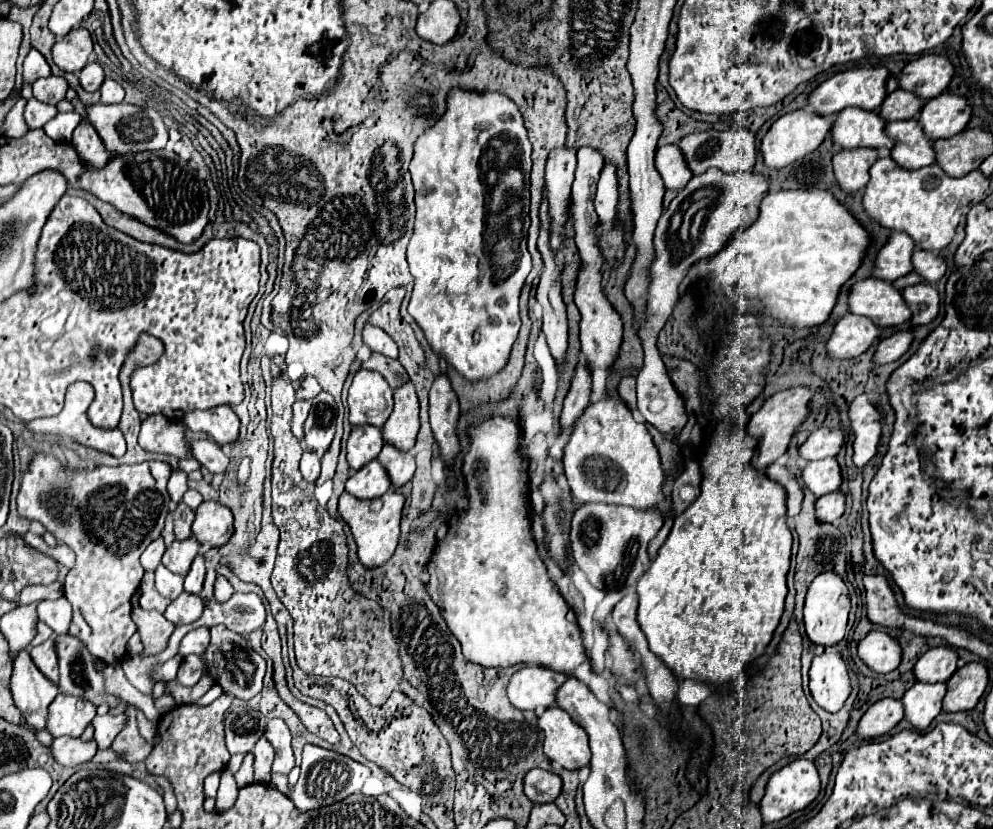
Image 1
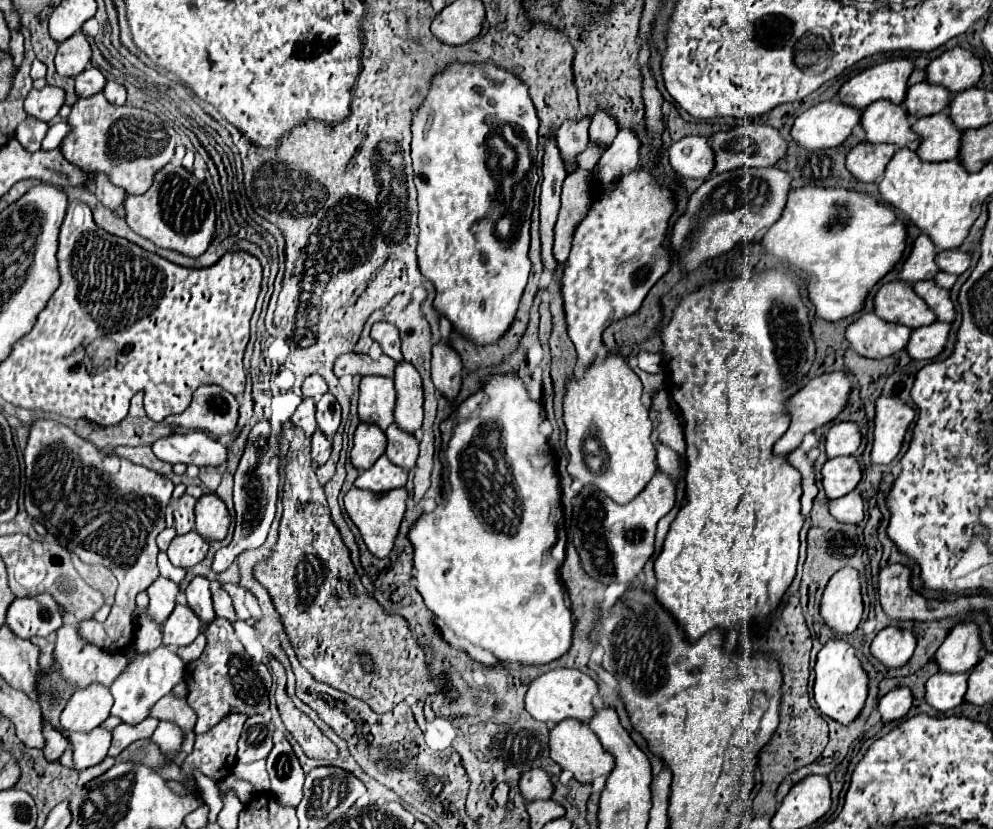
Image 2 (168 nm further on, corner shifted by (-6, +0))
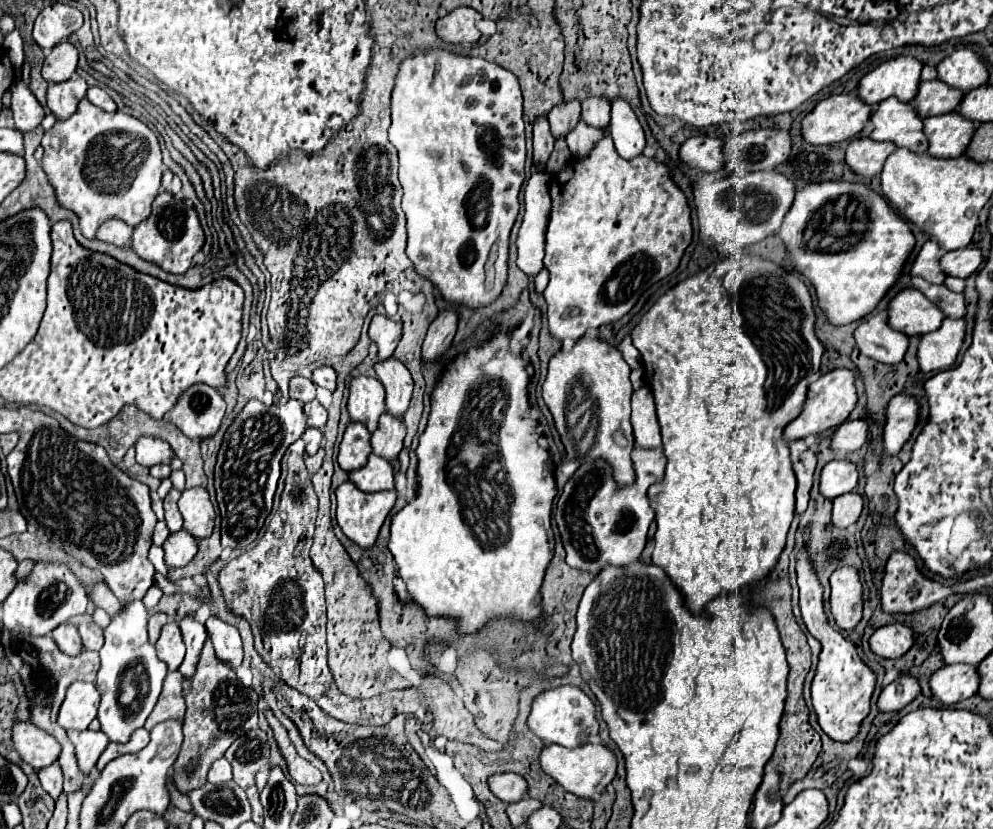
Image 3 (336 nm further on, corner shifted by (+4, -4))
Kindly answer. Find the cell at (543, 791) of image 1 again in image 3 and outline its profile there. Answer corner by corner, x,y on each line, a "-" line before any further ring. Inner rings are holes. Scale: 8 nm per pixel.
494,774
494,778
490,778
490,788
494,796
506,804
518,802
528,794
528,782
520,774

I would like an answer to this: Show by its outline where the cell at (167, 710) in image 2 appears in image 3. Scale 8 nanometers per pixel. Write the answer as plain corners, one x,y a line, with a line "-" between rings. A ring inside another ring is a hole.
178,670
168,672
162,694
160,694
152,714
148,716
144,728
150,730
152,726
156,726
158,722
164,722
164,720
180,720
182,722
184,712
186,712
186,704
182,698
182,674

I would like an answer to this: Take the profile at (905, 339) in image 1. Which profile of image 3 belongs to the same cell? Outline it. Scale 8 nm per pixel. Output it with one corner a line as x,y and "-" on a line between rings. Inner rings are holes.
944,318
942,326
930,334
922,334
920,342
918,342
918,364
922,372
934,372
934,370
946,370
954,364
960,346
964,340
964,320
952,320
952,318

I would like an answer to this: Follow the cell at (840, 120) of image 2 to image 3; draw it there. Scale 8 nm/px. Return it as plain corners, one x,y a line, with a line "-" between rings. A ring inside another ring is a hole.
838,94
838,96
828,96
820,100
810,114
804,116
800,134
802,138
812,144
812,146
826,146
826,144
838,144
844,142
852,136
856,136
868,122
872,108
856,98
856,94

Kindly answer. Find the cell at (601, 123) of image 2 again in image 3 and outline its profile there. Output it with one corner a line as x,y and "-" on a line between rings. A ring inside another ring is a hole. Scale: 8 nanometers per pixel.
586,98
582,102
582,120
594,128
606,128
610,124
610,102
606,98

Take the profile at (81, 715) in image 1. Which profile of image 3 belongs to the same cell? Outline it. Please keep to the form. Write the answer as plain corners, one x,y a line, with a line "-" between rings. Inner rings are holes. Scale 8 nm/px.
74,682
66,692
66,700
58,714
58,724
64,730
86,730
96,718
98,702
100,694
94,684

